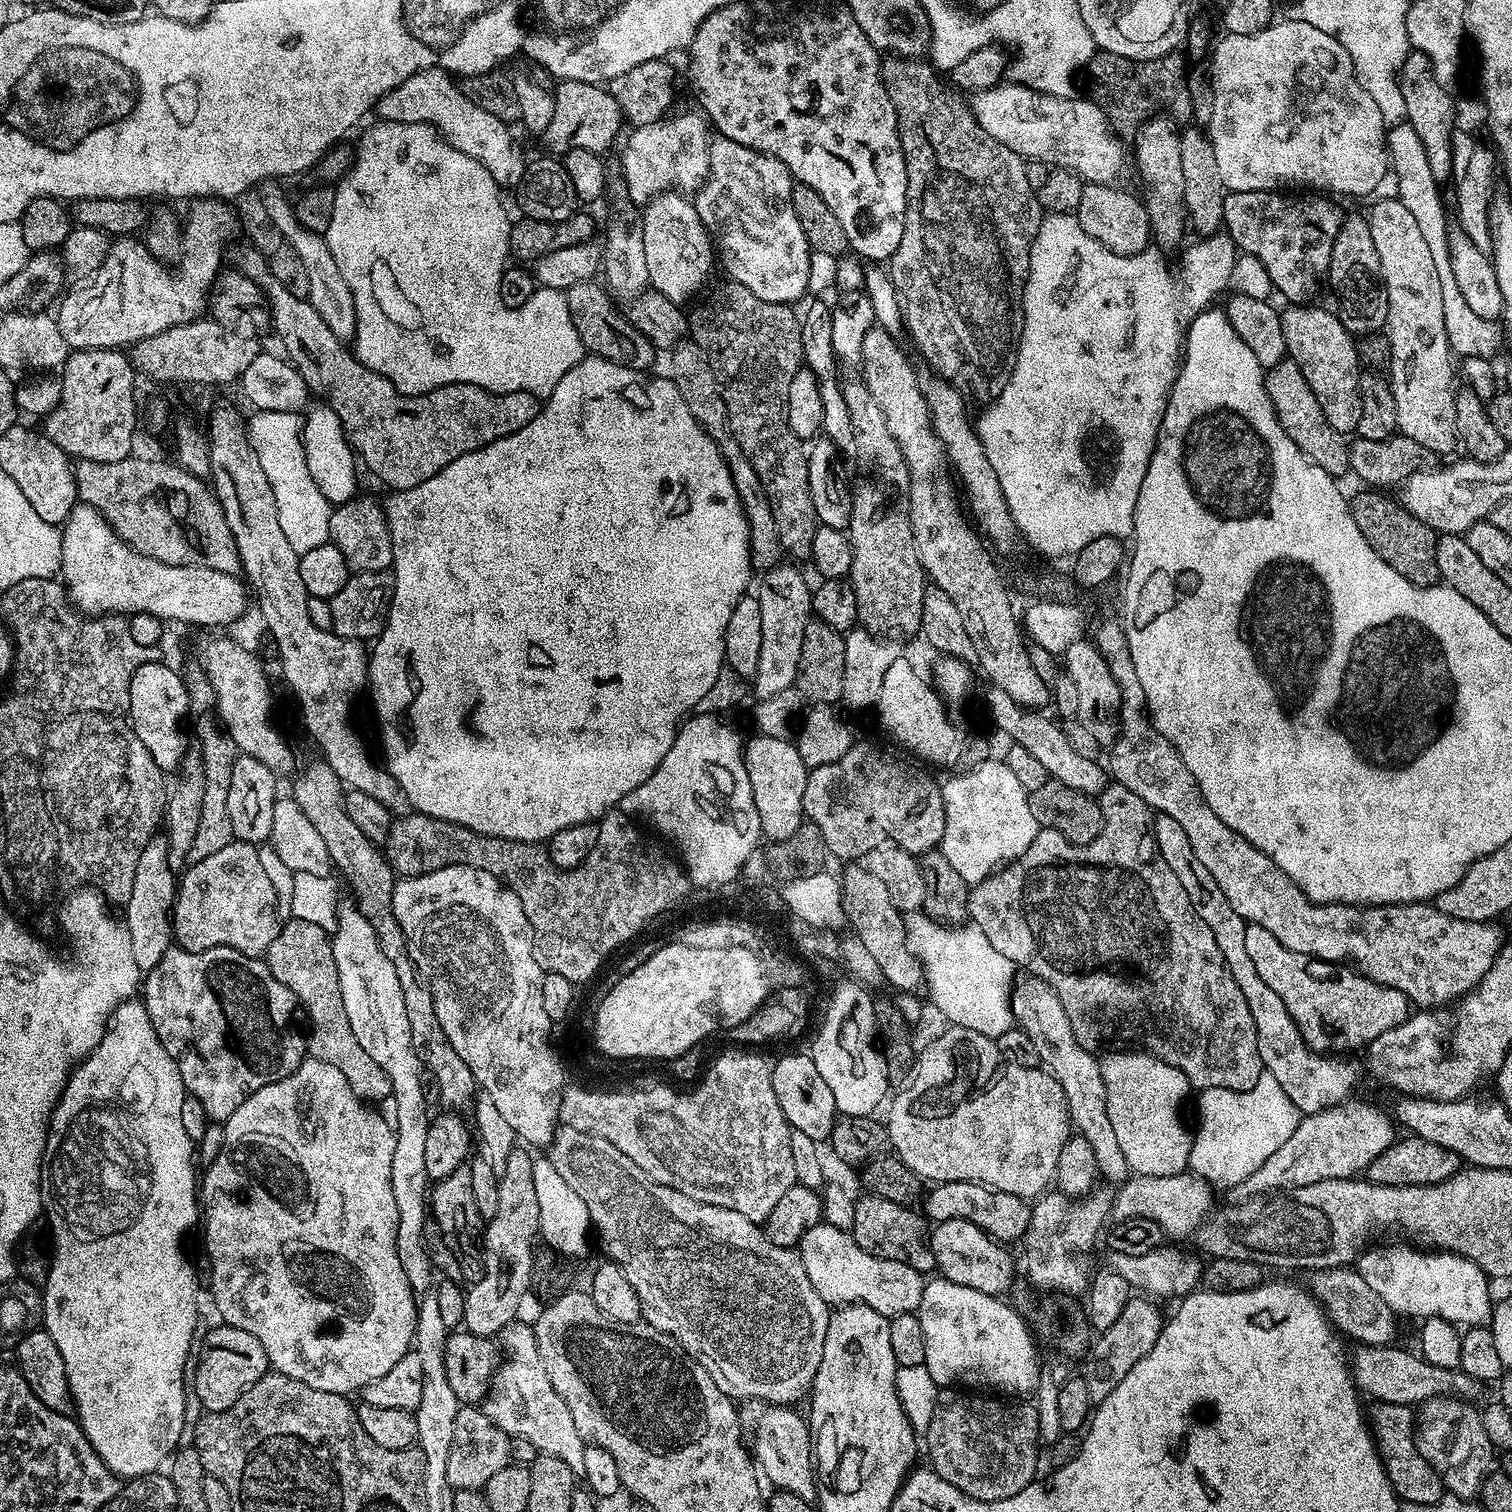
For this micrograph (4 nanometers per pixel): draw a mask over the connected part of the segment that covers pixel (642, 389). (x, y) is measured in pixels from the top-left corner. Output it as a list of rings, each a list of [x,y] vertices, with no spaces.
[[[585,355],[583,360],[566,370],[558,381],[558,386],[541,403],[540,413],[534,422],[526,422],[522,430],[514,434],[506,434],[506,438],[498,438],[484,448],[474,450],[470,454],[462,454],[462,458],[454,458],[450,466],[443,468],[434,478],[426,478],[413,488],[402,488],[391,493],[389,500],[383,501],[384,517],[390,530],[392,539],[392,566],[391,573],[395,577],[392,601],[388,605],[388,614],[385,626],[376,637],[370,648],[368,658],[367,691],[372,691],[372,712],[376,715],[376,728],[380,731],[380,748],[384,751],[382,763],[388,773],[395,778],[396,787],[413,805],[415,811],[445,820],[458,826],[466,826],[483,836],[493,836],[514,842],[540,844],[546,842],[558,830],[566,830],[570,826],[590,824],[599,821],[605,812],[615,809],[630,790],[642,786],[650,774],[666,758],[666,750],[674,746],[678,725],[695,709],[696,703],[710,690],[714,678],[718,678],[724,663],[724,635],[726,622],[730,622],[730,614],[737,602],[749,591],[748,579],[754,575],[752,567],[752,551],[750,550],[750,534],[744,508],[738,498],[738,490],[734,486],[734,478],[724,461],[720,447],[705,433],[694,414],[690,414],[690,406],[682,402],[682,394],[678,394],[676,385],[671,379],[660,376],[648,376],[647,371],[627,368],[621,364],[610,362],[605,356]]]

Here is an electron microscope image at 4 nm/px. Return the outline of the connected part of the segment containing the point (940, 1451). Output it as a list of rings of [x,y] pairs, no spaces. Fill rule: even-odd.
[[[952,1386],[940,1388],[926,1437],[928,1456],[932,1459],[930,1467],[970,1498],[1005,1500],[1037,1479],[1036,1463],[1042,1460],[1042,1441],[1036,1405],[1032,1402],[999,1404],[980,1396],[983,1395]]]

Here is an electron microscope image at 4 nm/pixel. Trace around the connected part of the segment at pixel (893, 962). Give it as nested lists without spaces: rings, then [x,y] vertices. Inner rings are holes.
[[[848,866],[842,875],[842,903],[847,923],[852,924],[851,931],[862,940],[866,949],[881,967],[885,981],[900,988],[901,993],[919,993],[924,984],[924,968],[908,945],[908,935],[904,929],[904,916],[894,906],[886,886],[867,866]],[[860,867],[860,868],[856,868]]]

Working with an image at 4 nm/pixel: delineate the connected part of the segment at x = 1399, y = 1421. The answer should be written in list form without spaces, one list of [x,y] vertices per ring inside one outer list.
[[[1381,1404],[1375,1405],[1376,1409],[1370,1412],[1370,1427],[1372,1439],[1376,1441],[1376,1449],[1380,1452],[1380,1459],[1384,1461],[1384,1469],[1390,1478],[1392,1488],[1405,1505],[1424,1504],[1430,1506],[1434,1502],[1445,1499],[1446,1489],[1440,1476],[1422,1458],[1416,1445],[1416,1425],[1414,1412],[1407,1404]]]

